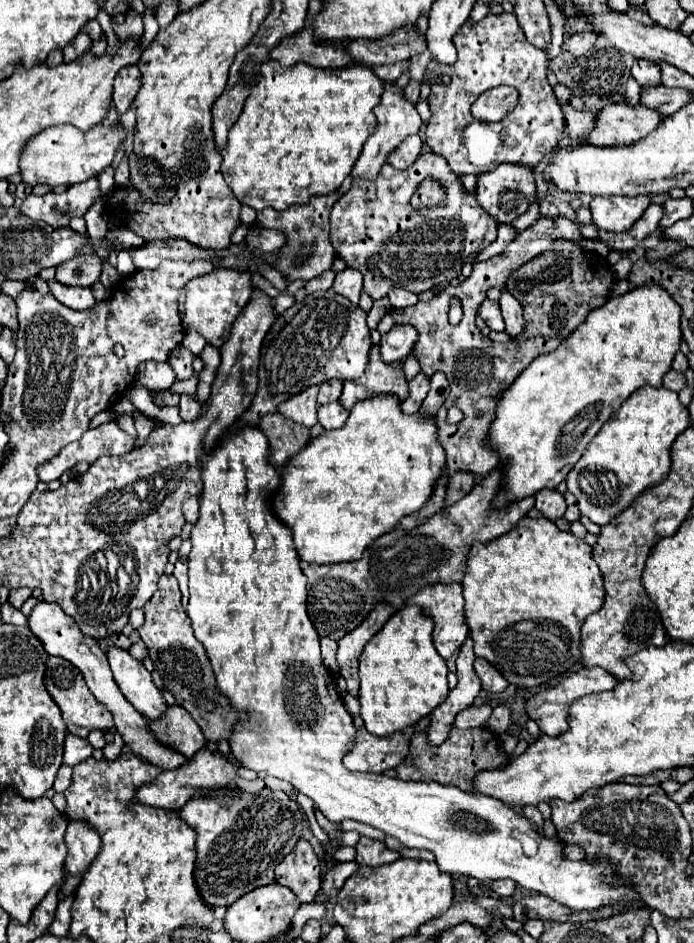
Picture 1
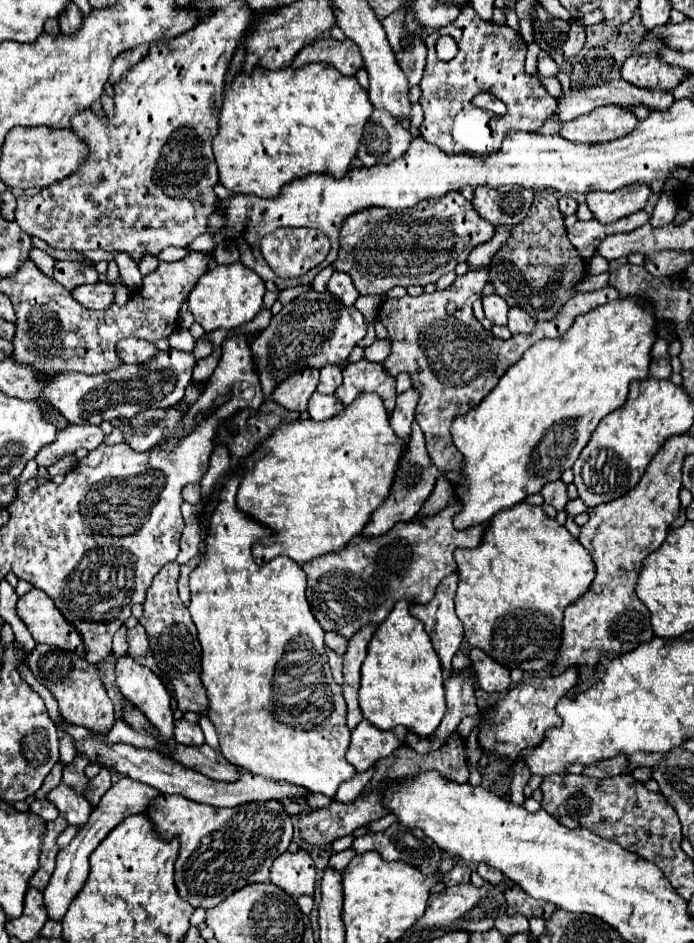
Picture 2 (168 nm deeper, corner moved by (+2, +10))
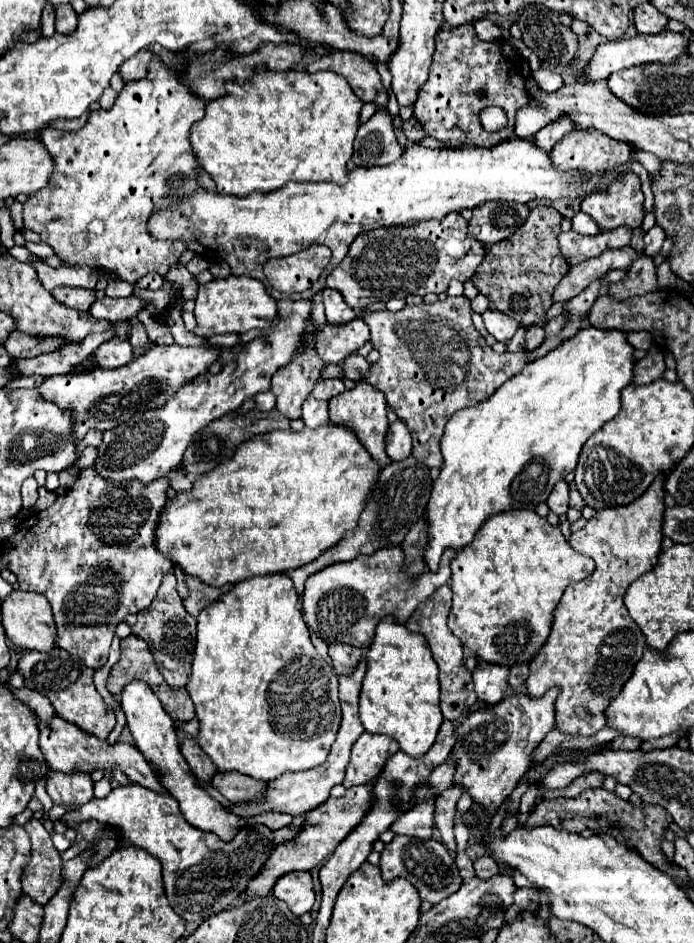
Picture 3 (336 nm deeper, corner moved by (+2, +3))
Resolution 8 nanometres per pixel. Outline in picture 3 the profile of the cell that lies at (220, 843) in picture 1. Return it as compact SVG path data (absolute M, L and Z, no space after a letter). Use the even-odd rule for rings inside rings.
M140 784L114 788L102 800L92 798L78 810L64 814L62 822L76 826L80 820L88 818L120 828L128 842L144 848L162 862L162 880L168 904L186 922L202 922L226 910L244 892L246 884L258 874L274 850L274 834L262 824L244 826L232 842L222 842L212 832L192 828L170 794L156 794Z

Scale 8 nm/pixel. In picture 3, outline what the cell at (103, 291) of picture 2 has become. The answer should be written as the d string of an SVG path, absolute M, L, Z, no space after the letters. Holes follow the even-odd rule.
M132 294L128 298L108 298L108 296L104 296L102 300L96 300L92 304L90 314L94 318L120 322L120 320L134 318L144 308L146 308L146 302L142 298L138 298L136 294Z

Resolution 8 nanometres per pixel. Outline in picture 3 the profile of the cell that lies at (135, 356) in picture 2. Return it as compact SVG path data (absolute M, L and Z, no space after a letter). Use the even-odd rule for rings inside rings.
M114 338L98 346L92 356L98 368L120 368L132 360L132 346L128 344L128 340Z

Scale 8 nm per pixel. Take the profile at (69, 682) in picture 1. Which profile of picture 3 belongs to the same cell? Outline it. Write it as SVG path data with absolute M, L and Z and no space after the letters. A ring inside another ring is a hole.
M52 648L50 652L32 650L20 658L18 670L24 676L26 688L44 694L52 702L52 706L60 718L76 724L78 728L82 728L88 734L94 734L98 740L108 738L108 734L112 732L112 728L116 724L116 716L114 716L114 710L110 706L106 706L106 702L98 694L94 680L92 680L94 670L88 668L84 664L84 660L64 652L60 648Z

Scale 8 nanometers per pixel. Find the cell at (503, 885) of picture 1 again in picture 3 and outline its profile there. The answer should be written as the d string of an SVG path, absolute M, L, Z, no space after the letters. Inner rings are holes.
M482 856L474 862L474 870L476 870L476 876L482 878L482 880L488 880L492 876L496 876L500 872L498 868L498 862L492 860L492 856Z

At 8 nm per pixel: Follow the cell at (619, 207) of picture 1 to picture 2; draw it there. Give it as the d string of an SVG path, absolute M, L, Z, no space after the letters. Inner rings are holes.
M630 185L628 189L620 189L614 193L602 191L588 193L586 203L598 221L602 221L602 217L608 217L602 221L606 225L644 209L648 193L650 193L648 185Z

